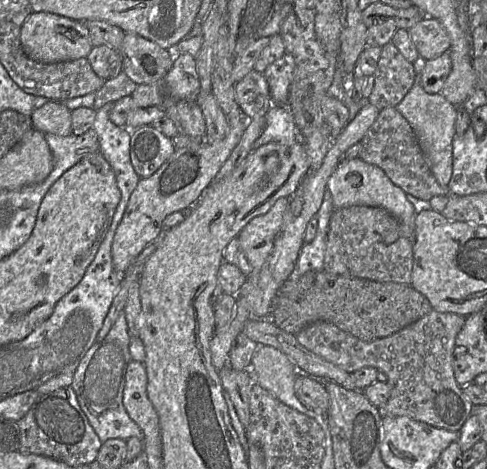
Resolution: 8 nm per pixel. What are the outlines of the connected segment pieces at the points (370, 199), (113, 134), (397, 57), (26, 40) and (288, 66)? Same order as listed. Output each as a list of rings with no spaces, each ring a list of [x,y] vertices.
[[[360,157],[342,159],[329,177],[327,189],[331,192],[334,209],[357,205],[381,207],[395,216],[399,222],[399,230],[389,232],[385,236],[385,243],[391,244],[400,237],[414,239],[417,212],[408,201],[406,193],[393,184],[381,168],[363,161]]]
[[[110,102],[96,111],[93,130],[98,137],[99,150],[113,169],[121,192],[121,199],[112,219],[112,223],[116,223],[117,220],[120,223],[130,196],[141,178],[130,160],[131,130],[126,126],[117,126],[110,120],[109,115],[113,106],[114,103]]]
[[[391,42],[382,48],[373,73],[374,86],[367,101],[378,110],[396,107],[412,88],[416,70]]]
[[[32,12],[21,27],[20,39],[24,53],[45,64],[87,58],[93,48],[84,22],[48,12]]]
[[[287,52],[264,71],[273,105],[287,107],[293,71],[294,58]]]

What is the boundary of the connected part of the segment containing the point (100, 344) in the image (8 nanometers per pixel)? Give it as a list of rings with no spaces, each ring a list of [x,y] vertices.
[[[122,312],[107,336],[96,341],[80,361],[71,384],[79,405],[102,444],[108,439],[144,439],[140,427],[129,417],[123,405],[123,391],[128,364],[132,360],[129,344],[131,335],[125,313]]]

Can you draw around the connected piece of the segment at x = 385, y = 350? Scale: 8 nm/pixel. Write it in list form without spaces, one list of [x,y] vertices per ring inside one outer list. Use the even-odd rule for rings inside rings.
[[[432,310],[417,322],[402,330],[371,342],[365,342],[327,321],[313,322],[295,337],[300,345],[353,373],[363,367],[374,367],[387,376],[390,396],[379,408],[386,416],[407,416],[436,428],[458,432],[471,415],[471,401],[457,383],[453,370],[456,337],[466,317]]]

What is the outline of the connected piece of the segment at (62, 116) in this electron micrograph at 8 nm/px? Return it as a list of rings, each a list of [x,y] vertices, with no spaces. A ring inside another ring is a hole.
[[[49,101],[34,109],[32,125],[44,134],[68,136],[72,133],[71,111],[62,102]]]

